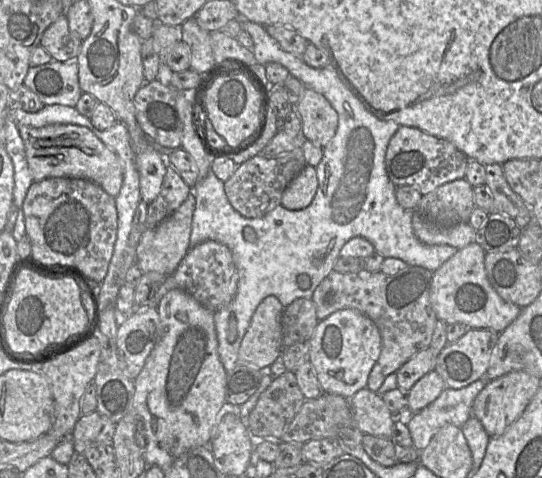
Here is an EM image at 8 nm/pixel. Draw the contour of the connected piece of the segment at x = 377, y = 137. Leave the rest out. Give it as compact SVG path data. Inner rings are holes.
M241 19L241 23L253 40L257 63L279 63L306 87L322 94L338 113L338 128L323 148L323 157L316 166L316 195L311 204L302 210L288 210L279 205L263 217L246 218L233 208L224 182L212 172L211 167L206 177L192 189L196 203L189 249L208 240L224 244L232 252L238 271L235 297L229 305L214 312L219 358L227 373L237 365L240 345L258 305L270 295L277 297L284 308L296 299L311 299L317 286L333 270L342 247L350 239L363 237L384 258L398 258L409 266L421 266L432 272L458 250L449 245L421 243L413 231L413 211L404 209L397 202L396 186L387 175L385 156L389 141L400 125L381 120L368 111L331 64L323 68L310 67L300 57L284 51L261 24L247 19ZM300 274L307 274L311 279L311 285L306 290L297 285ZM231 316L236 317L238 331L233 343L227 340Z

